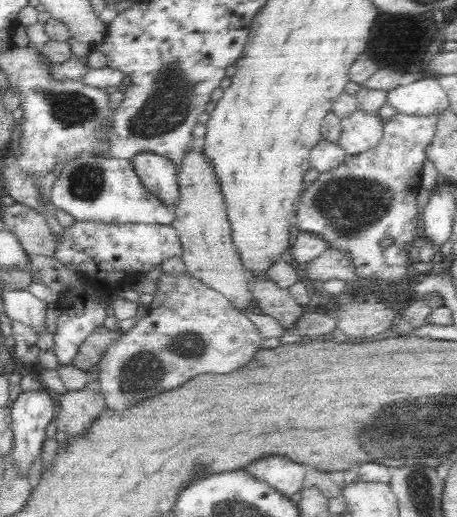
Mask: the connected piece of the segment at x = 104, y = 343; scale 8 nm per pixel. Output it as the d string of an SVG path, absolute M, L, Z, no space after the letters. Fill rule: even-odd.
M103 325L95 328L95 331L81 344L81 348L79 348L79 352L77 352L77 357L73 360L72 366L87 374L93 373L95 369L92 368L98 366L105 352L123 334L120 330L109 330Z

